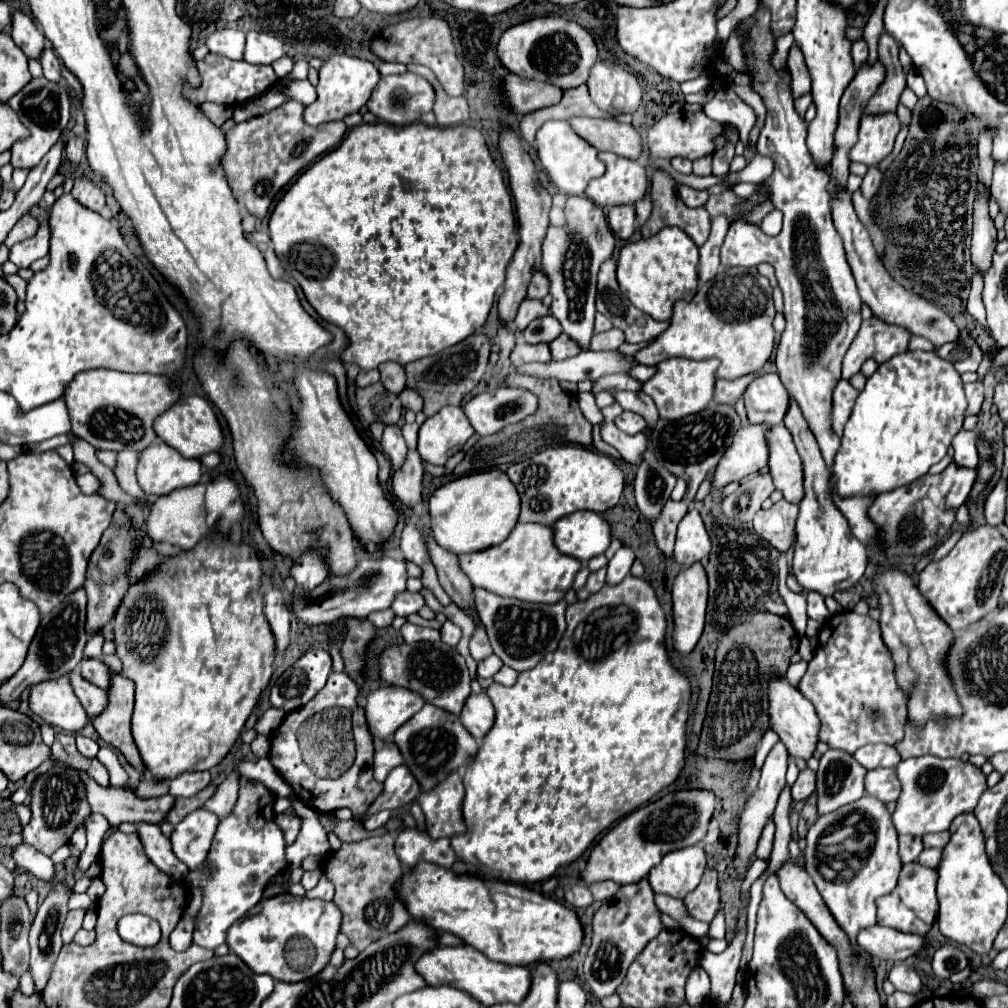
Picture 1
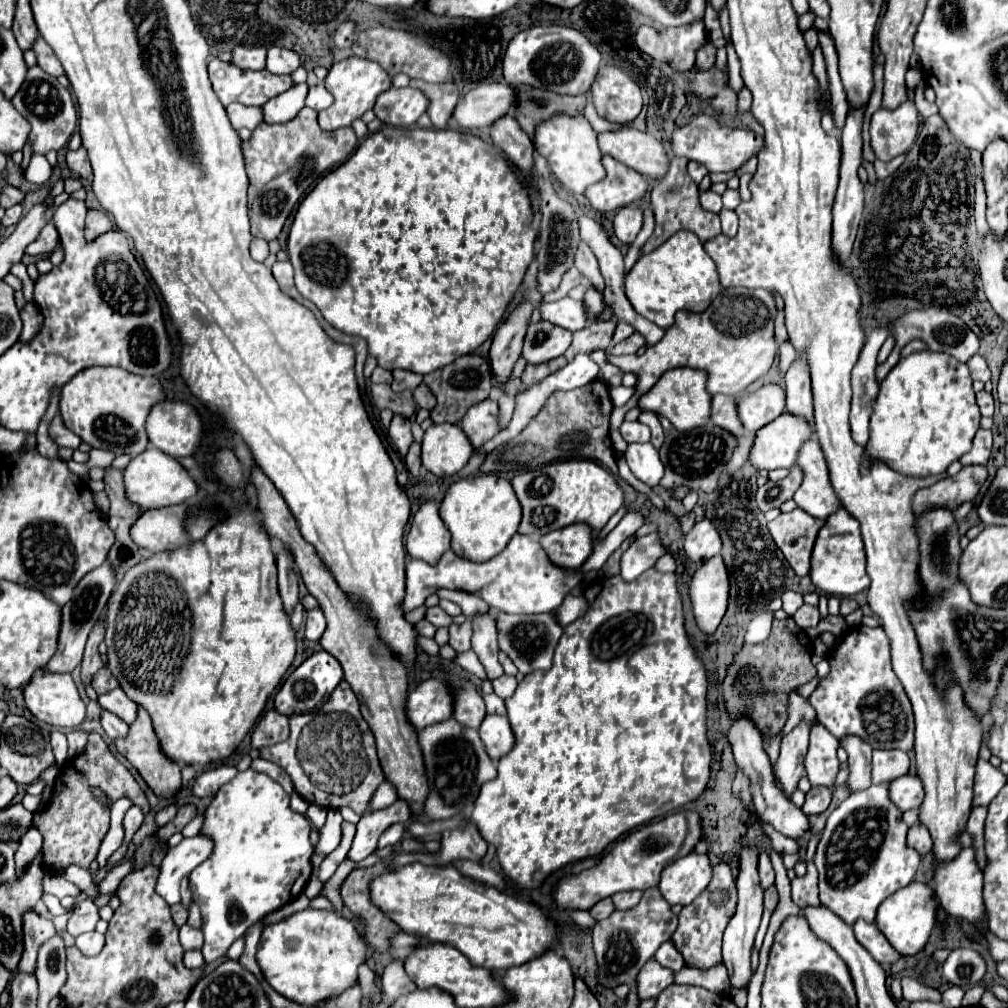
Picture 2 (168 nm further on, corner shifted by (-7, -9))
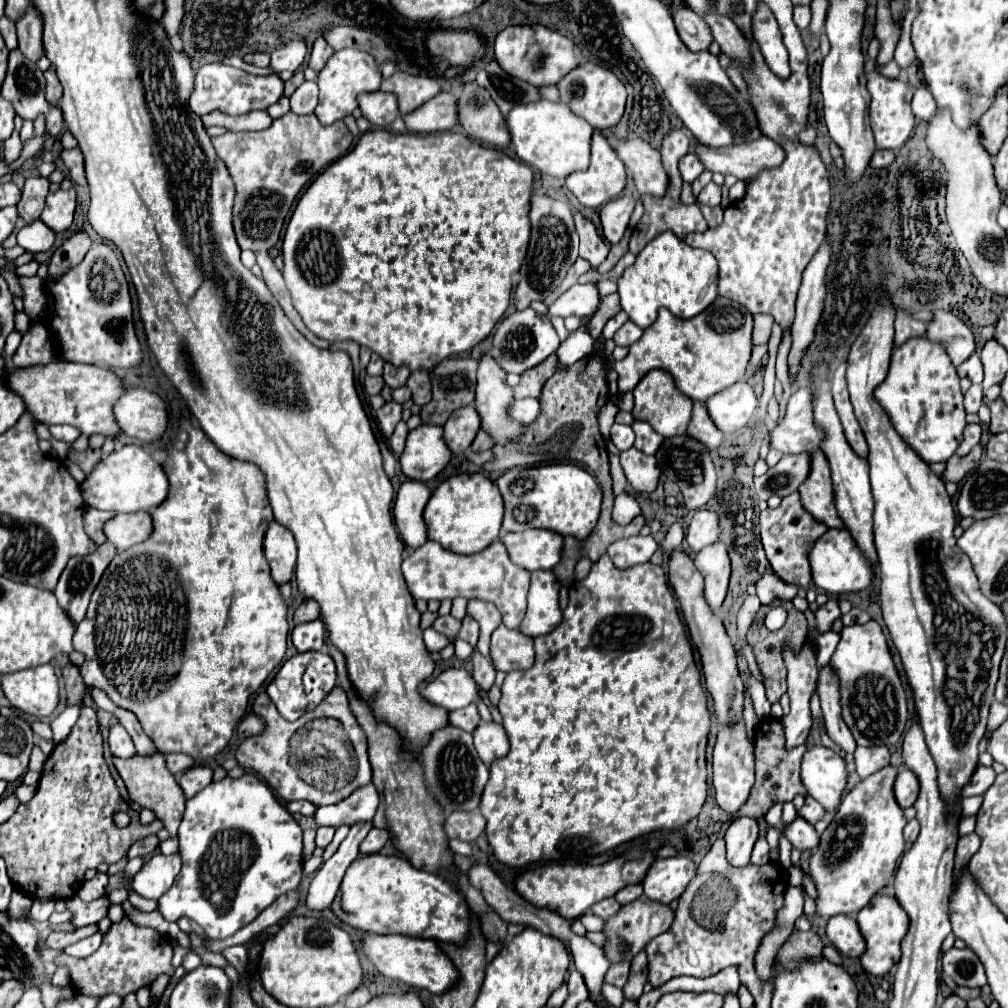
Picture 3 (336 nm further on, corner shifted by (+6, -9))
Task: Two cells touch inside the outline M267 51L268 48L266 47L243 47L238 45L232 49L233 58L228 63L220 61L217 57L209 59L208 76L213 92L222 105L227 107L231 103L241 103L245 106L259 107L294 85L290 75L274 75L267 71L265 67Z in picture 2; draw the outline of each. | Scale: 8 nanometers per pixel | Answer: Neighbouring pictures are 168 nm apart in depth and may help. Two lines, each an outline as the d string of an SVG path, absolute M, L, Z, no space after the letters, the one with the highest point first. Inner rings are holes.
M236 46L232 49L231 64L244 70L266 69L266 57L268 48L266 47L243 47Z
M217 57L209 59L208 76L213 92L217 95L218 101L221 101L225 107L231 103L259 107L294 85L290 75L274 75L267 71L267 68L262 70L244 70L236 67L236 65L232 65L231 62L220 61Z

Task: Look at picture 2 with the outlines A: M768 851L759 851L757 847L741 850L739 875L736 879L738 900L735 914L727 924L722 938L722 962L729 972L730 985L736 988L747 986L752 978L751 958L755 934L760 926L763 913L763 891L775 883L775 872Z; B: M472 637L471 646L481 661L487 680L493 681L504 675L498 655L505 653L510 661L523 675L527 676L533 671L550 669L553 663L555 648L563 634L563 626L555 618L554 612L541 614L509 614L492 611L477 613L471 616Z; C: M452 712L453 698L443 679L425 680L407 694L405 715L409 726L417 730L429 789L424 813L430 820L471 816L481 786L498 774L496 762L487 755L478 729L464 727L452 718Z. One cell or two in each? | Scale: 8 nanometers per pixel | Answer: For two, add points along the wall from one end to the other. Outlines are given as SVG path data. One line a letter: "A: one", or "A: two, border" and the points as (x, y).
A: two, border (759, 851), (757, 854), (756, 870), (762, 891)
B: two, border (495, 613), (497, 646), (500, 651)
C: two, border (451, 718), (429, 724), (417, 731)

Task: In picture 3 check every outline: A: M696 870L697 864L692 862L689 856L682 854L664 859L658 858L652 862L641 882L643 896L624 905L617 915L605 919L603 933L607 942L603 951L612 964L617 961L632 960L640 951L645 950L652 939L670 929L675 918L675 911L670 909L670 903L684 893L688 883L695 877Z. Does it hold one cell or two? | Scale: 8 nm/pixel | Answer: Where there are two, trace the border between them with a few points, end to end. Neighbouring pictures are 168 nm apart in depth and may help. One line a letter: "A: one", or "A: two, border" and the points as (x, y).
A: two, border (643, 896), (656, 900), (669, 904)

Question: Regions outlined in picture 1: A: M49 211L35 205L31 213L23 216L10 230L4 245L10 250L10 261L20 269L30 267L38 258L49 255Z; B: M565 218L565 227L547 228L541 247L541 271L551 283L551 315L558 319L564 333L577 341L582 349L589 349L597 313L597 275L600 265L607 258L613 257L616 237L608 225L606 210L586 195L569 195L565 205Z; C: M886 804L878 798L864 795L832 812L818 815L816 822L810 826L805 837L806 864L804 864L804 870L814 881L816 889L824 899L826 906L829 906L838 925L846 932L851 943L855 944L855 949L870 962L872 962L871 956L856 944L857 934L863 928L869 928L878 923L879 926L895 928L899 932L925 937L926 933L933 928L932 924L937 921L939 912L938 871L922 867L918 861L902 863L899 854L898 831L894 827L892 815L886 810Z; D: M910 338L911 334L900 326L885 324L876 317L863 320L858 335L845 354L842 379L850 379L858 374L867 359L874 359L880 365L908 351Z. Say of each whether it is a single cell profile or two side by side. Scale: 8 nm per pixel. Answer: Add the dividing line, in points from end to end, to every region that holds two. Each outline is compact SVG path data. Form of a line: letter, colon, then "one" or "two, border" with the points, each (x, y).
A: two, border (30, 214), (36, 217), (38, 223), (37, 232), (27, 239), (16, 242), (10, 248)
B: one
C: two, border (903, 864), (895, 886), (875, 901), (877, 922)
D: one

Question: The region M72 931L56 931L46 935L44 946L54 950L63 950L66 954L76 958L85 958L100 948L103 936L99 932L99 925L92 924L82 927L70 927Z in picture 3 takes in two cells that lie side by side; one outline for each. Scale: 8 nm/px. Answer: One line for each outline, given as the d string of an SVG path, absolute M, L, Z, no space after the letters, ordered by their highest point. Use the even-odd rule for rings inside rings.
M92 924L78 928L70 927L70 929L72 931L56 931L50 936L46 935L46 941L43 945L54 950L63 950L65 947L69 947L69 945L99 932L99 925Z
M97 932L94 935L88 936L77 943L73 943L69 945L69 947L65 947L63 952L68 954L69 956L76 958L85 958L95 953L97 949L100 948L100 944L102 943L103 936L102 933Z

